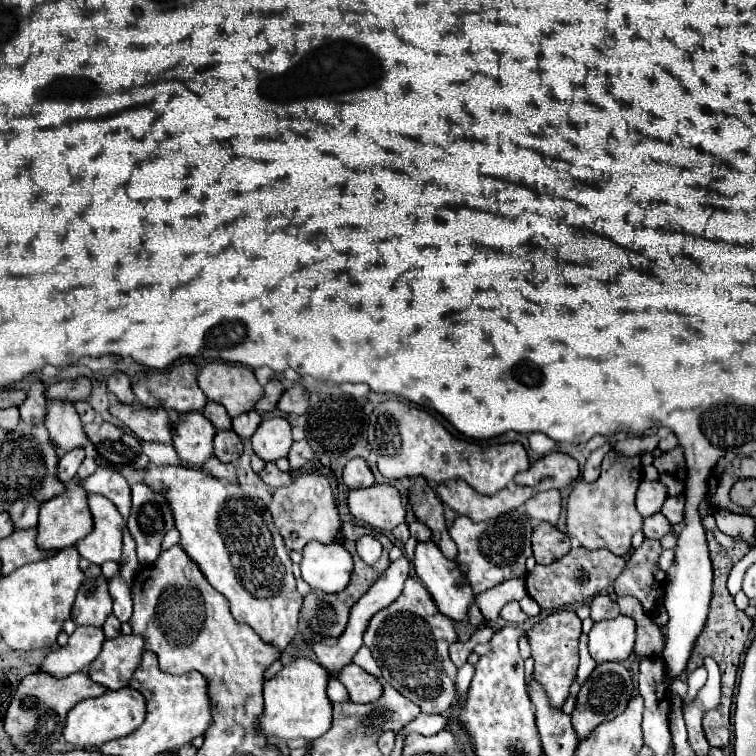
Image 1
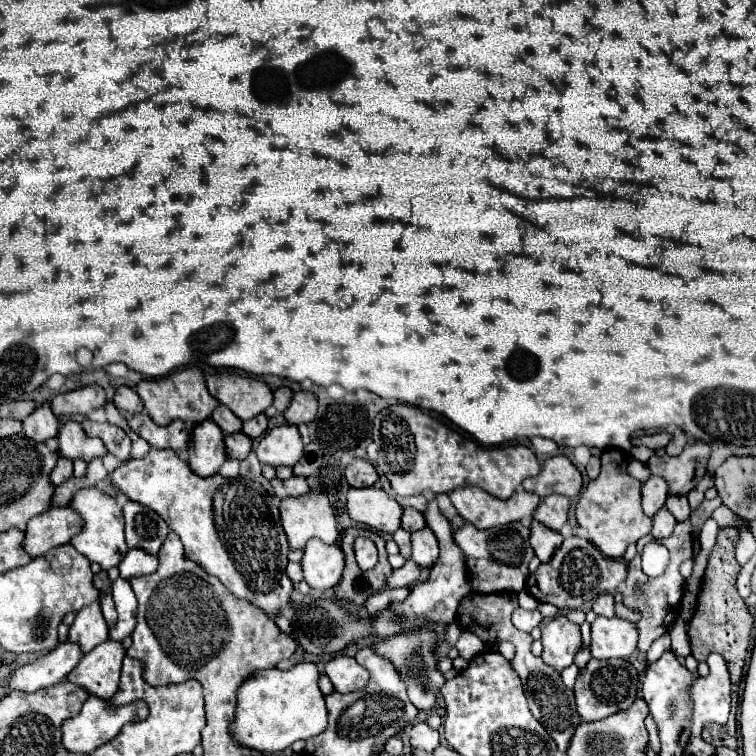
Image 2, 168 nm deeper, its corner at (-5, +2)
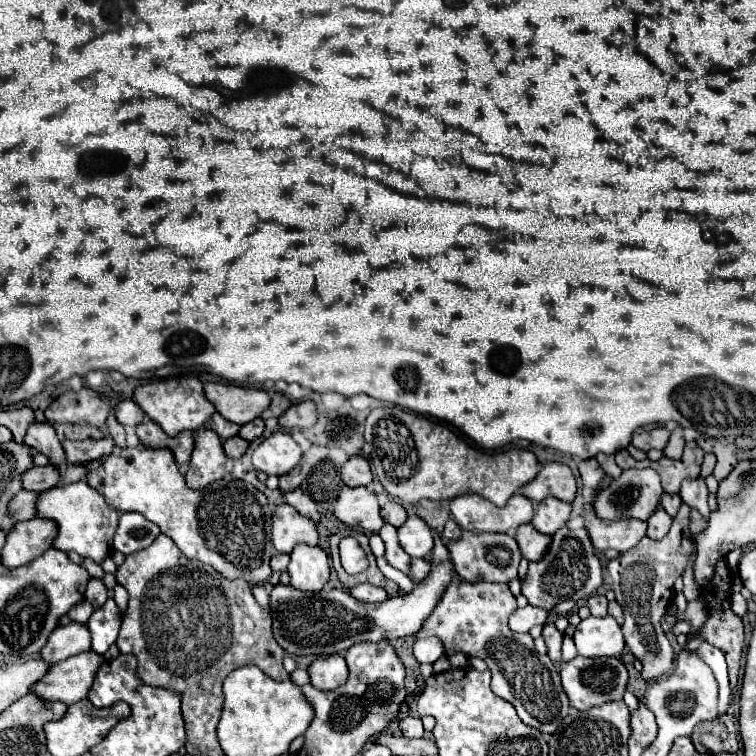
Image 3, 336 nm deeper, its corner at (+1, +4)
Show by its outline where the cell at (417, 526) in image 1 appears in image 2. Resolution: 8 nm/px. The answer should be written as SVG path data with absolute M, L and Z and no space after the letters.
M404 508L404 514L402 514L402 528L408 530L408 532L414 532L414 530L422 530L426 526L424 522L424 516L414 510L414 508Z

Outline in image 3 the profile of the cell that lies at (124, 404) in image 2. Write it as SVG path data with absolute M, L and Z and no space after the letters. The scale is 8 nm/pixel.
M122 400L118 406L116 406L116 420L122 424L122 426L138 426L142 424L146 418L146 414L140 410L138 404L134 404L132 400Z

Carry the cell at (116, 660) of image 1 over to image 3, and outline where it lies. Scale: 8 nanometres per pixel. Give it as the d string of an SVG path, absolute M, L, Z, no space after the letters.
M92 650L62 660L50 666L30 692L46 702L64 702L70 706L88 696L92 678L102 662L104 658Z

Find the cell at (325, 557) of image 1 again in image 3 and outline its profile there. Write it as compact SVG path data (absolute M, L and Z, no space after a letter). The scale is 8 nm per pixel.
M298 544L290 554L288 574L292 588L318 592L330 578L328 554L320 546Z

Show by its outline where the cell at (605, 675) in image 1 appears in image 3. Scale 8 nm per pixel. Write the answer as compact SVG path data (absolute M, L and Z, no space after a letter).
M576 656L572 660L560 662L560 678L562 688L570 700L570 706L576 710L590 710L596 704L604 704L608 700L622 700L628 682L628 670L618 658L582 658Z

